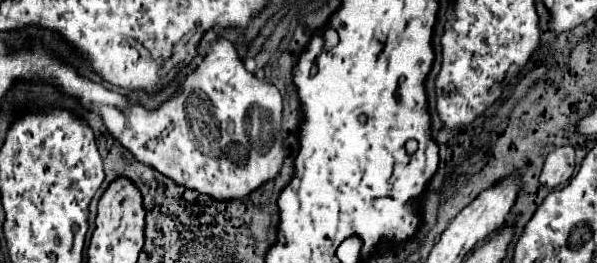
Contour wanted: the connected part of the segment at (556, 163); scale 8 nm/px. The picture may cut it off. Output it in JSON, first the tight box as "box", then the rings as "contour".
{"box":[540,145,574,187],"contour":[[[572,145],[554,149],[544,163],[542,175],[540,175],[540,183],[546,187],[558,187],[564,185],[574,173],[574,153],[572,153]]]}

